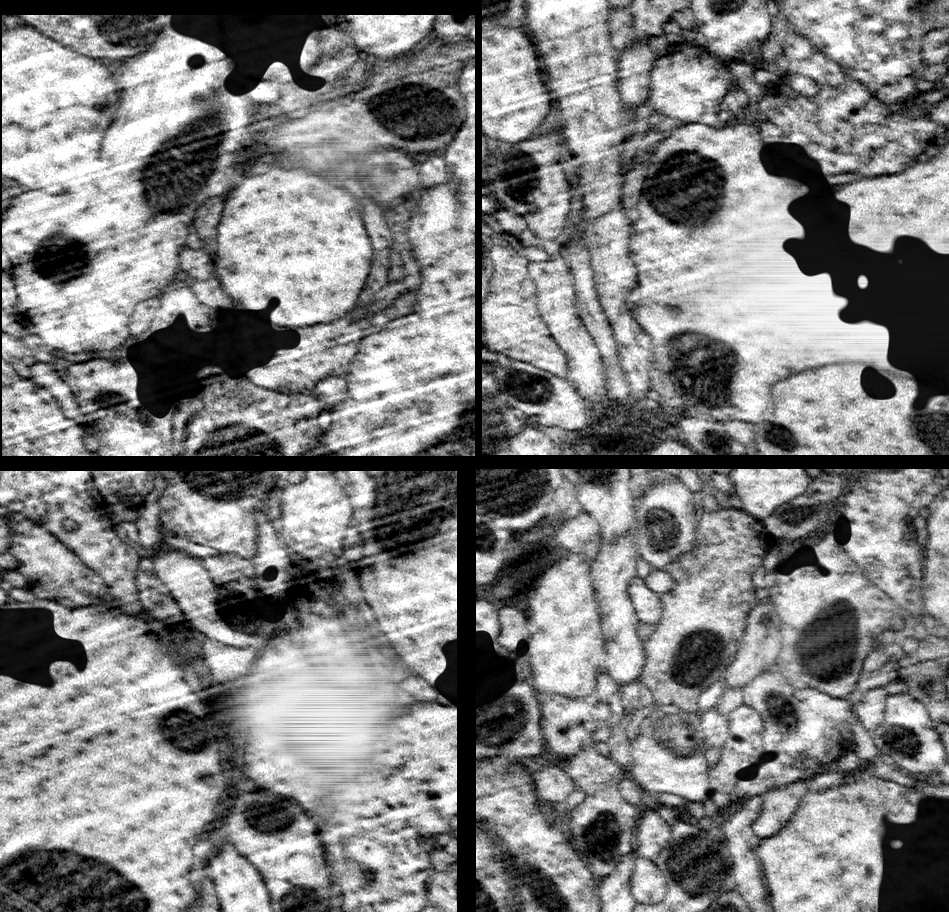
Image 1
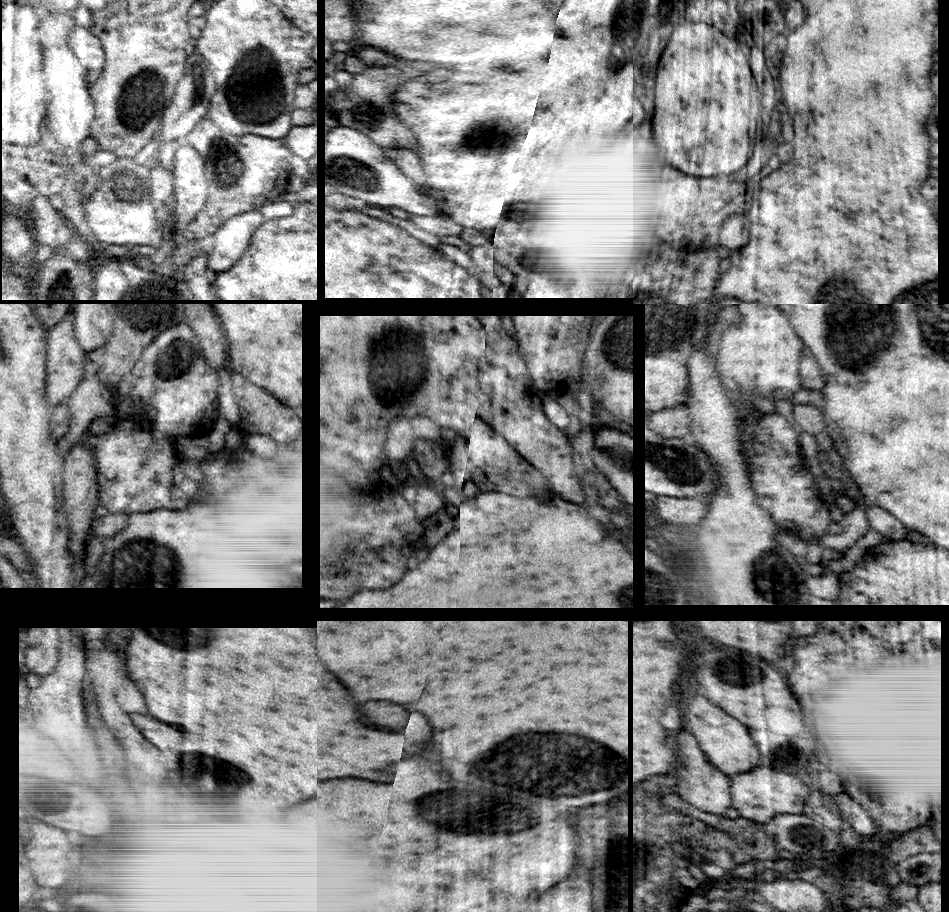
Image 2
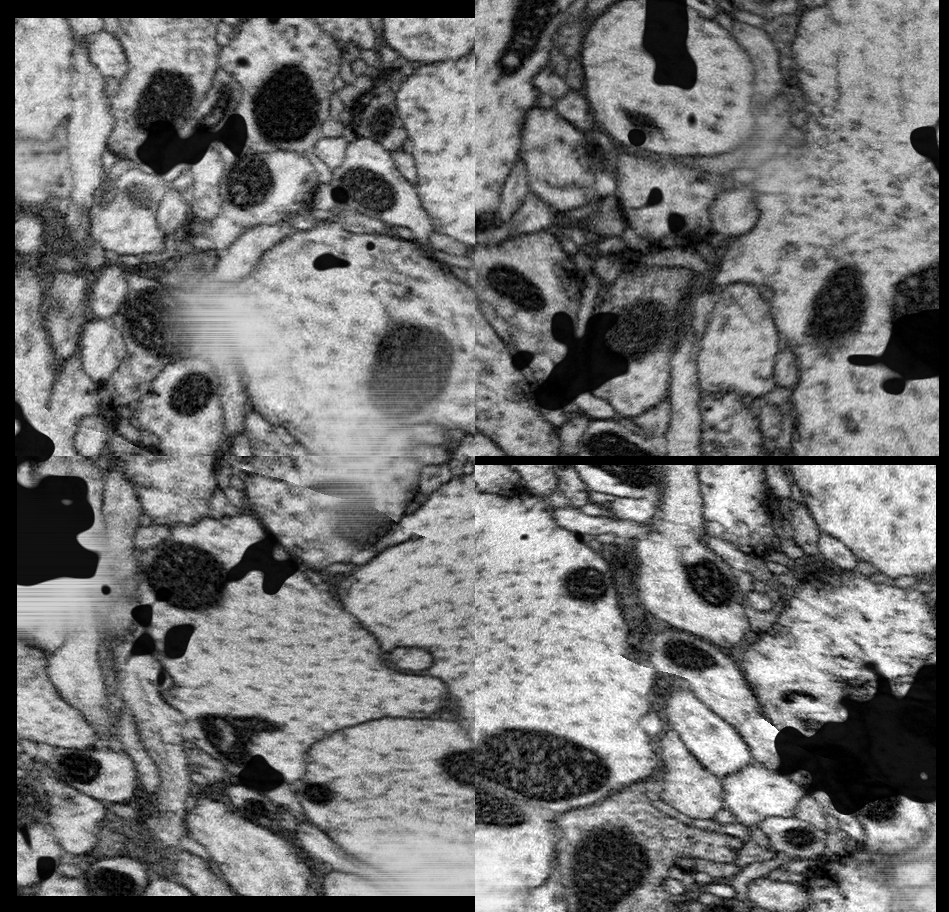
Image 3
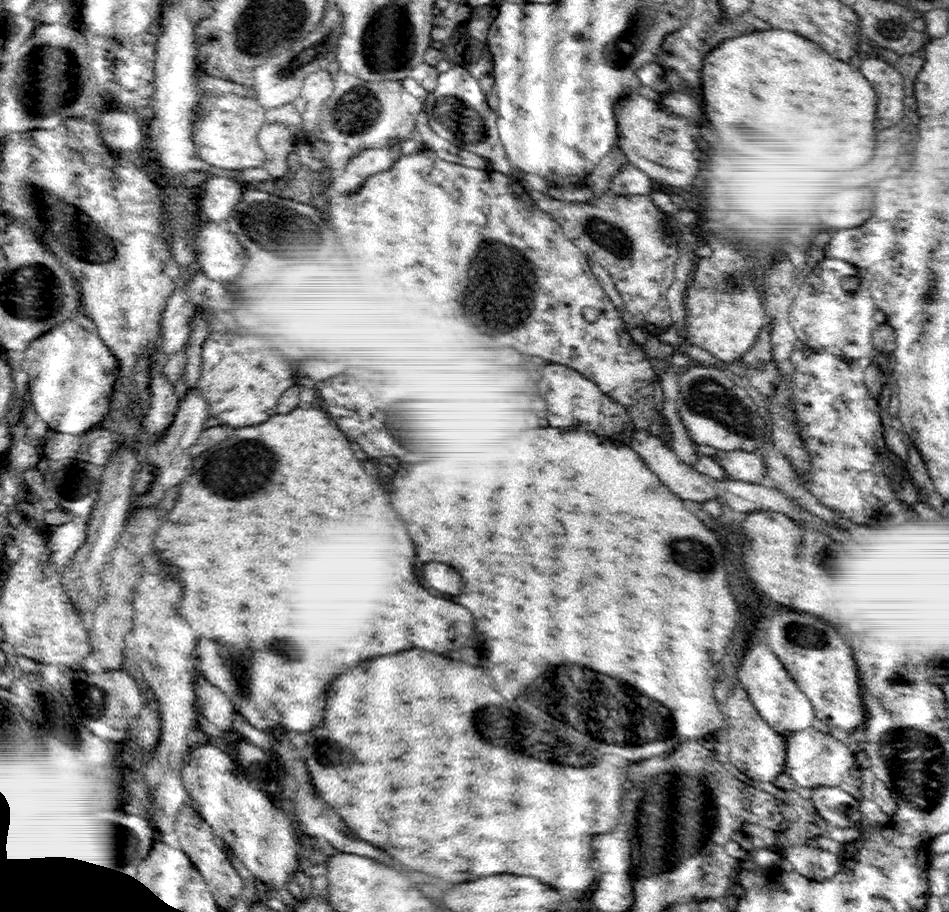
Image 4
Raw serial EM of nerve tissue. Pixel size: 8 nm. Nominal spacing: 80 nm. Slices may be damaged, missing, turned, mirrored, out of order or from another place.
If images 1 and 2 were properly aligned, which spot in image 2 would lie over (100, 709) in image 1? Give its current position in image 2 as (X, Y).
(561, 590)

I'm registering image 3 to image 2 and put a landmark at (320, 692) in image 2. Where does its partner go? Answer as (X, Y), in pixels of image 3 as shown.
(357, 646)

